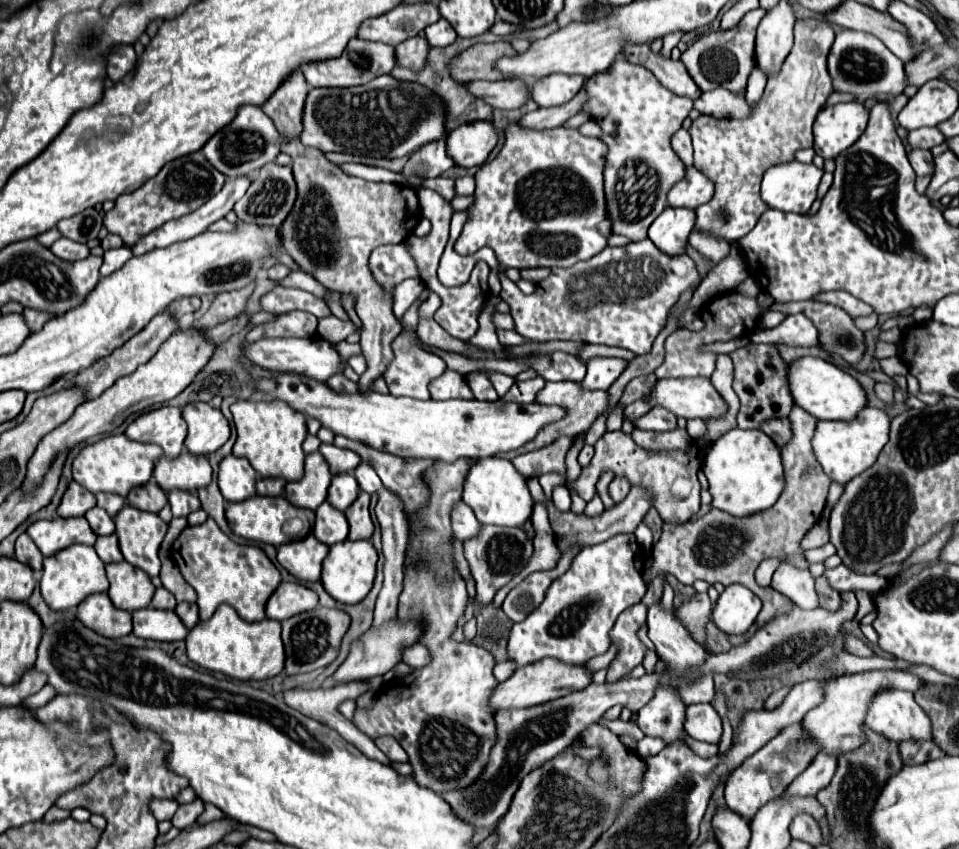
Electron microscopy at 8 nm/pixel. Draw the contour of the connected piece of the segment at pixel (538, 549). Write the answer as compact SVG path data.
M542 503L534 505L532 527L536 531L536 535L534 535L534 555L532 555L528 565L518 575L515 575L508 584L498 590L492 601L496 608L501 608L504 599L511 589L518 585L519 582L522 582L529 574L534 573L534 571L554 569L556 563L558 563L560 551L558 551L558 547L554 543L554 533L550 529L548 513L546 513L546 507Z

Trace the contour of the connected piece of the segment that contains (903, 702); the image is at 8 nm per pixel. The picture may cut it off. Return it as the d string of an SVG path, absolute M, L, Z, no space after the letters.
M878 691L870 701L866 725L896 743L904 739L932 739L930 719L908 691Z

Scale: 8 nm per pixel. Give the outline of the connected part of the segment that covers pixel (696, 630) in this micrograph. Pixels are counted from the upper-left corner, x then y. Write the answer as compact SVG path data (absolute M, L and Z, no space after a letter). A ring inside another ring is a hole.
M696 593L688 603L682 605L682 609L676 611L676 617L682 621L682 625L692 633L692 637L704 645L706 637L706 623L710 621L710 609L712 603L708 599L708 593Z

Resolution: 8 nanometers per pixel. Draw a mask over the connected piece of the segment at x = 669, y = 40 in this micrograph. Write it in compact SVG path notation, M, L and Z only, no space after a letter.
M674 31L674 33L668 33L666 37L664 37L664 47L662 47L662 55L666 55L666 57L670 57L670 51L672 51L672 47L676 47L678 45L678 41L684 37L686 33L684 31Z

